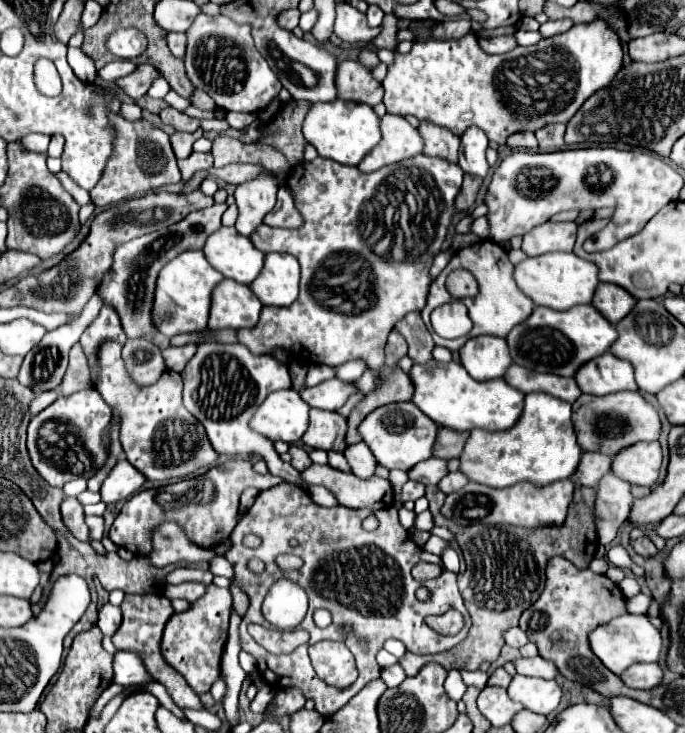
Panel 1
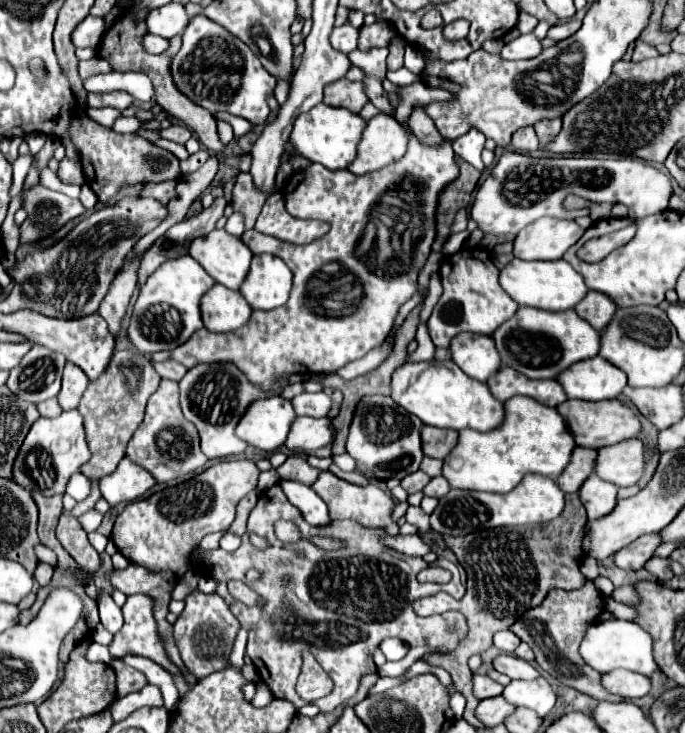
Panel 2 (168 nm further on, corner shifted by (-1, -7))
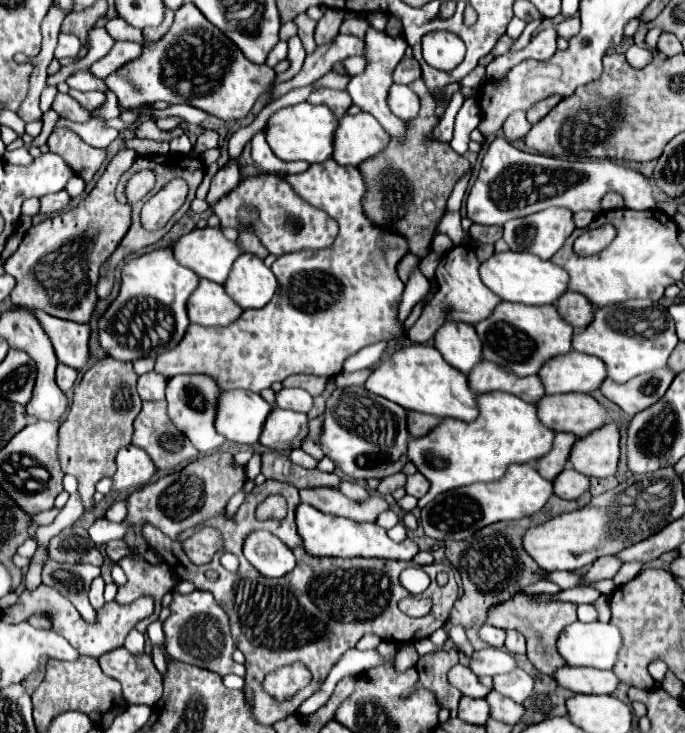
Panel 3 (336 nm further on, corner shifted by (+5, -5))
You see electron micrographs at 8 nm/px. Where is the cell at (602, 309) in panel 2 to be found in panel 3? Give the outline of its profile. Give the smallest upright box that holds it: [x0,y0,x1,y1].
[556,292,594,330]

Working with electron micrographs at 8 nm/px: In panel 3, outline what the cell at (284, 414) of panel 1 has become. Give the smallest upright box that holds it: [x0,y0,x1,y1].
[216,390,272,444]

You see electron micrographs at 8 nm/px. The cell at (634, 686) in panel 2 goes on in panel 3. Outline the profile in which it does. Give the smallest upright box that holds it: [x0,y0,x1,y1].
[554,666,620,694]

